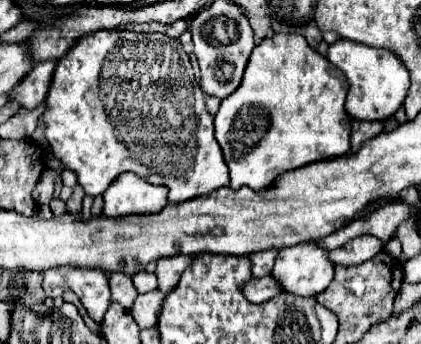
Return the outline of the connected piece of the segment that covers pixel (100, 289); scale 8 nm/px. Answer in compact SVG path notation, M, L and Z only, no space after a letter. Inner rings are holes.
M49 268L43 272L43 290L49 298L59 298L65 290L75 292L87 314L97 324L103 322L103 316L111 304L109 278L99 268Z

